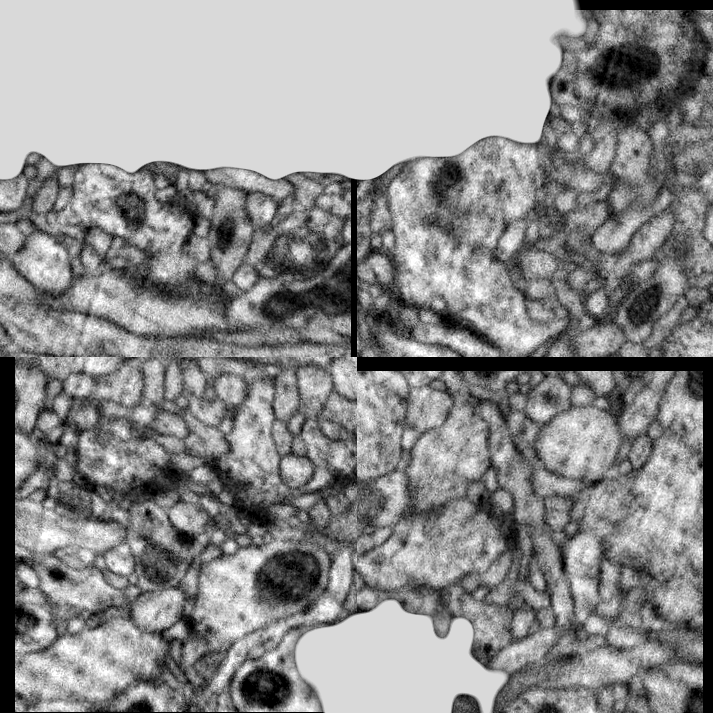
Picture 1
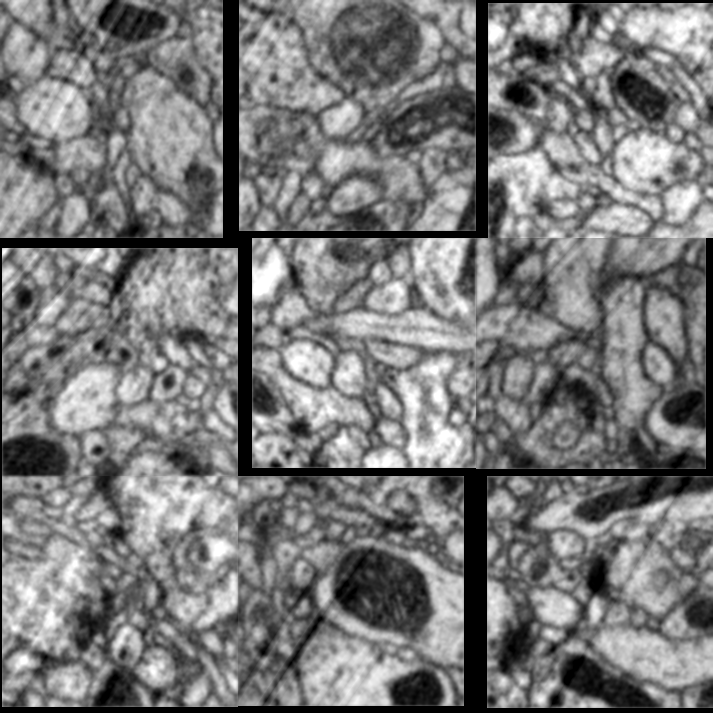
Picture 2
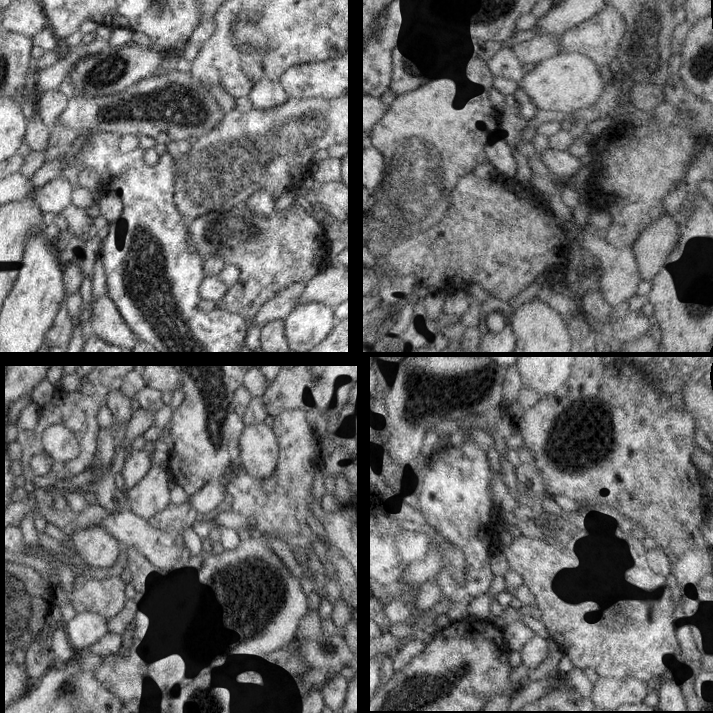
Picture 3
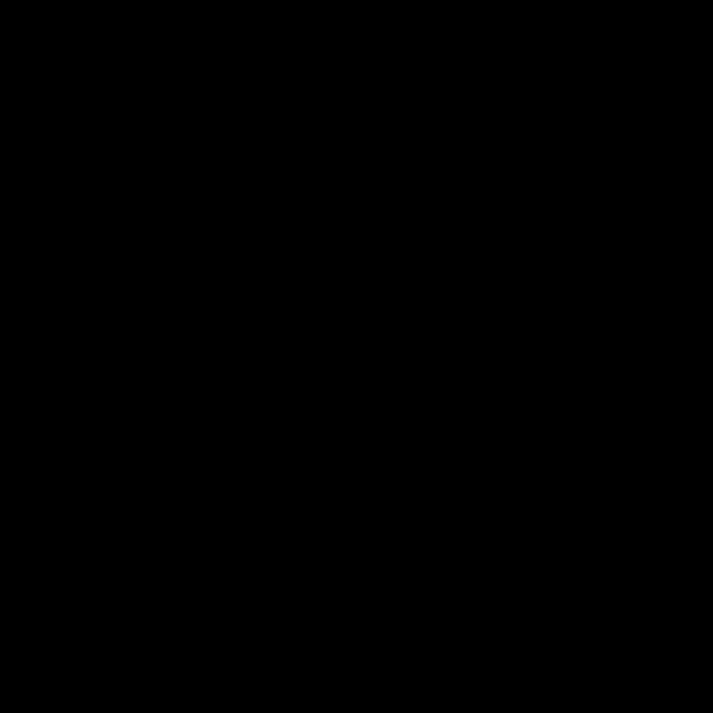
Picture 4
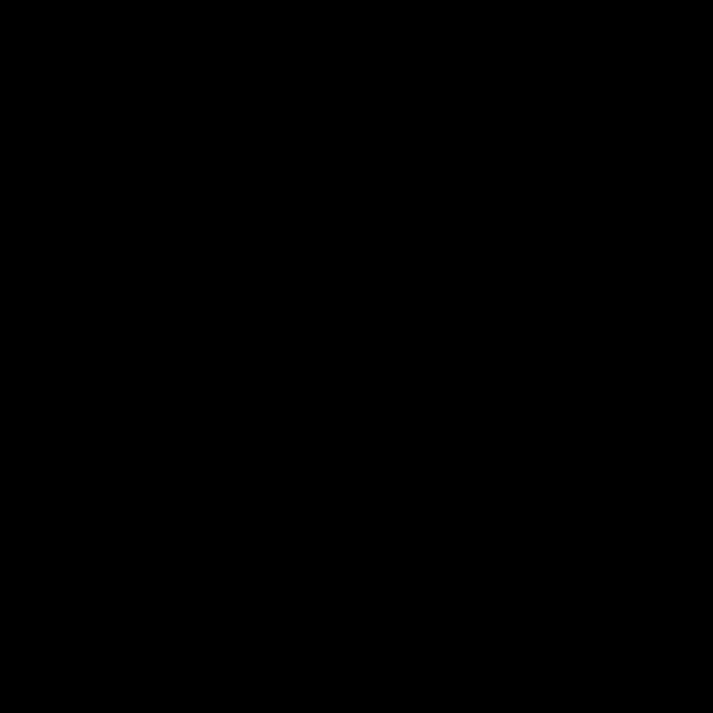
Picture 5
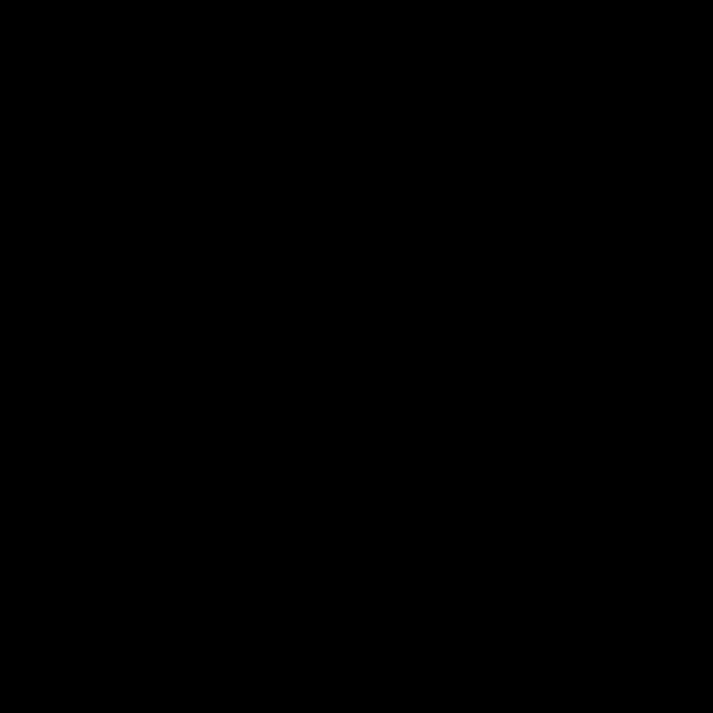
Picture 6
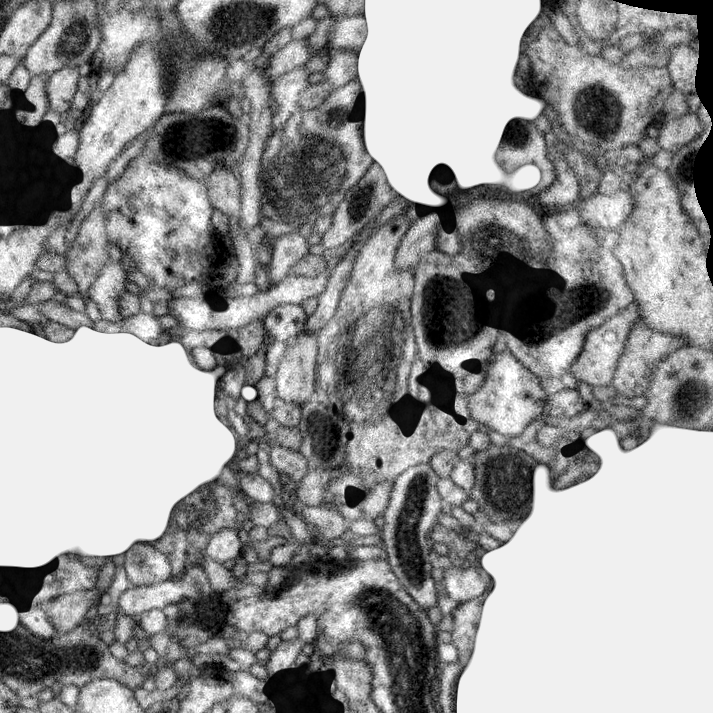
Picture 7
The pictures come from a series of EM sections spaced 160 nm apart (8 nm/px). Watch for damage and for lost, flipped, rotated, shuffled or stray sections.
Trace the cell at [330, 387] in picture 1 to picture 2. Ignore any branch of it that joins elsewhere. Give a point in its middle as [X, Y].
[349, 379]

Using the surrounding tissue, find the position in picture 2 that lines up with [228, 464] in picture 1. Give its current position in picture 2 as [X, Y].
[457, 462]

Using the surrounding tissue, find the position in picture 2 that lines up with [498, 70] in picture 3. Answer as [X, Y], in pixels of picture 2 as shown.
[125, 93]

